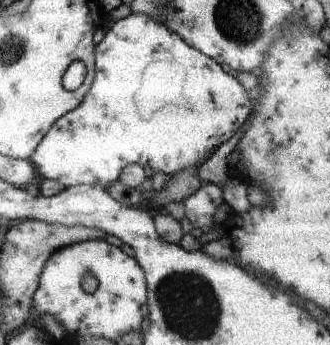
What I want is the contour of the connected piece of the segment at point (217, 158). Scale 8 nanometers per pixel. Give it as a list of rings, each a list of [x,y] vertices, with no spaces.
[[[247,119],[243,126],[227,142],[219,146],[209,160],[206,160],[198,167],[197,175],[203,183],[211,182],[218,185],[221,190],[224,190],[229,168],[228,155],[235,150],[235,146],[242,137],[242,134],[248,129],[249,121],[250,119]]]

